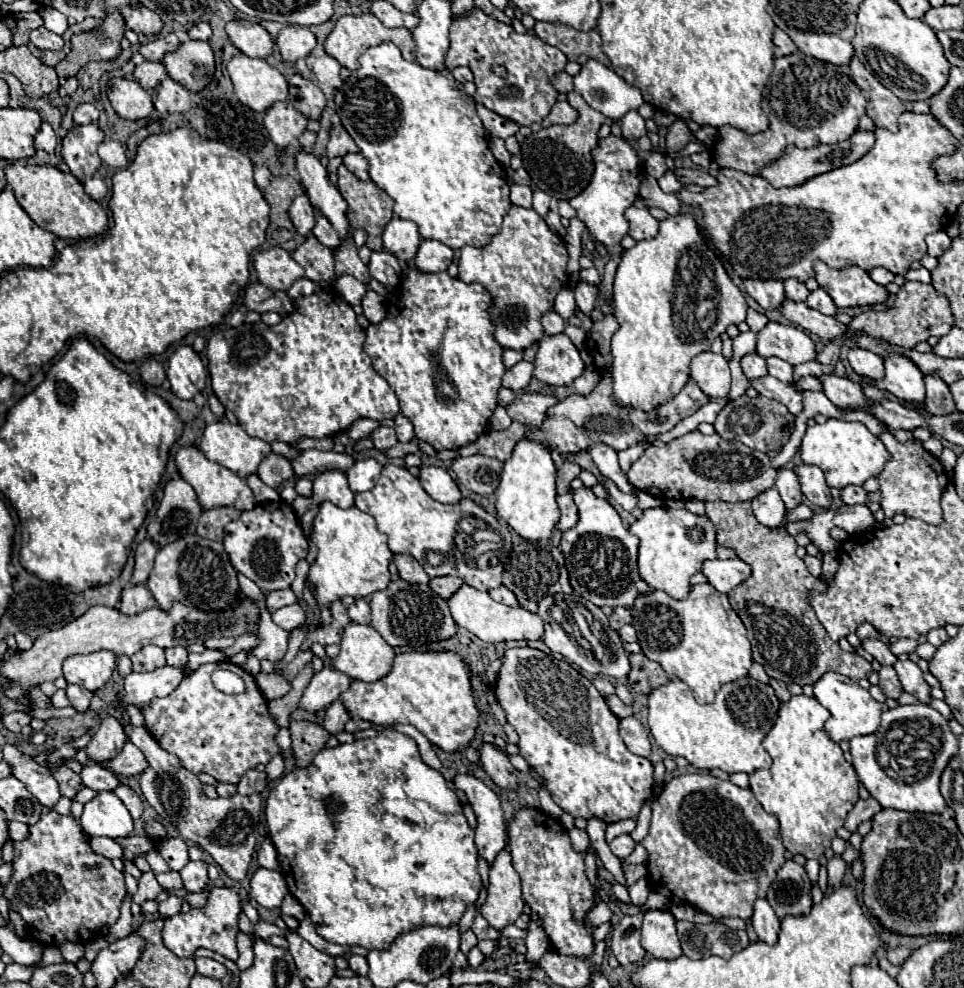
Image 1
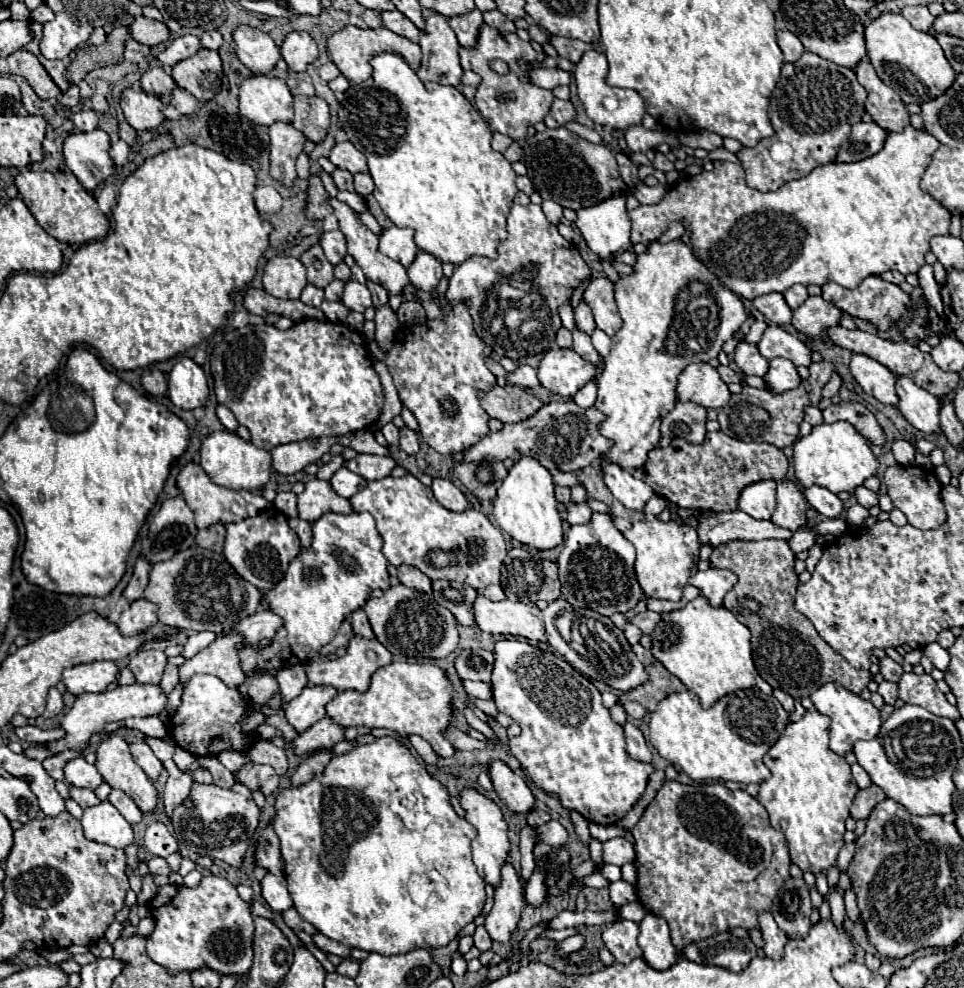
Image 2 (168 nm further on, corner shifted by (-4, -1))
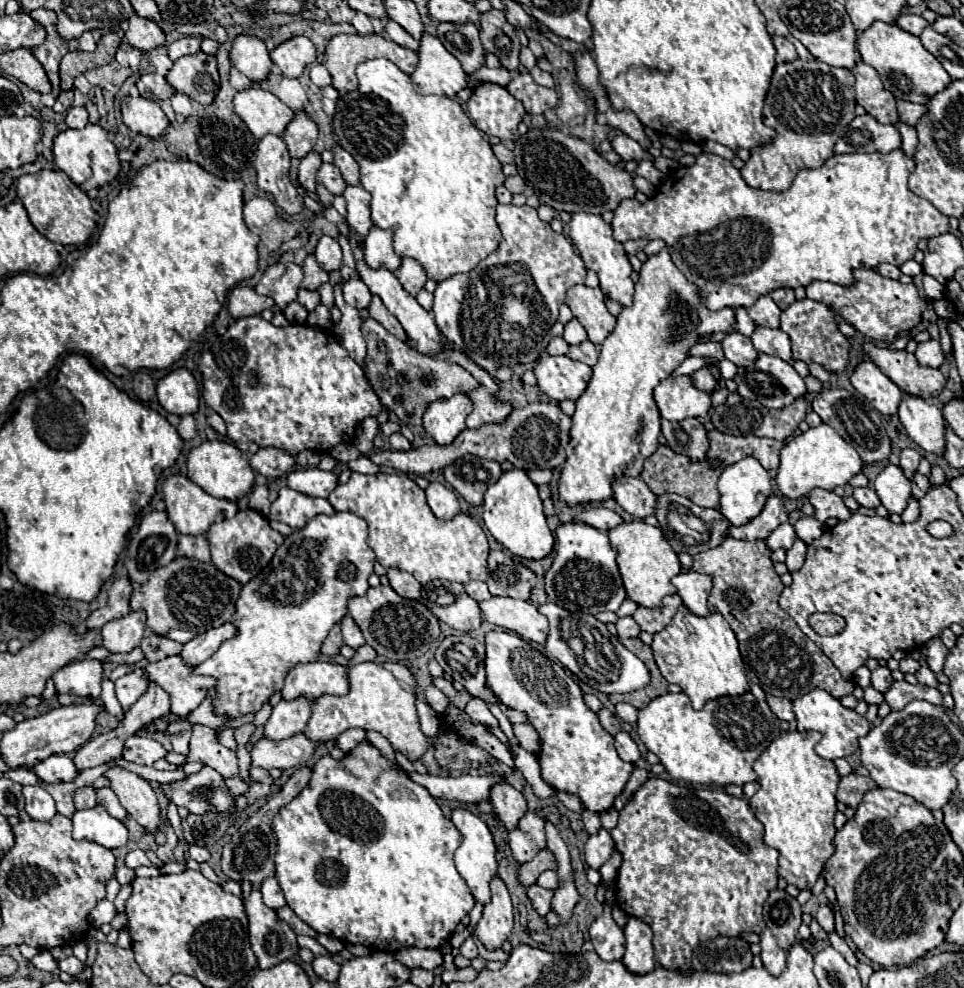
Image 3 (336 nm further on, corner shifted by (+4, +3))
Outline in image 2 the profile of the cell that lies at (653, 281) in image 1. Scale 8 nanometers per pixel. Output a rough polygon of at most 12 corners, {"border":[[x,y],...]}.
{"border":[[680,239],[614,289],[594,407],[634,471],[690,363],[748,315]]}

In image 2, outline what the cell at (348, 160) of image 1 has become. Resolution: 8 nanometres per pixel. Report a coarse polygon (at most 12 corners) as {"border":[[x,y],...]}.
{"border":[[370,173],[354,175],[354,191],[362,199],[374,191]]}

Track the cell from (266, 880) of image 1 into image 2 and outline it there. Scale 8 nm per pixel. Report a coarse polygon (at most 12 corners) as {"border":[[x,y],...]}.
{"border":[[266,873],[262,897],[272,911],[286,911],[292,899],[284,875]]}

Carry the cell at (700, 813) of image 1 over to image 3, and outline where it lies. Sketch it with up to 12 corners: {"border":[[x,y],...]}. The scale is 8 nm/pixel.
{"border":[[648,779],[610,831],[654,957],[764,929],[746,799]]}

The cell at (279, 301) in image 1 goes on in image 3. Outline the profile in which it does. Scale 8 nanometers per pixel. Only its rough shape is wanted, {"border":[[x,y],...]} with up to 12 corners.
{"border":[[234,287],[228,311],[234,319],[272,309],[270,297],[252,287]]}

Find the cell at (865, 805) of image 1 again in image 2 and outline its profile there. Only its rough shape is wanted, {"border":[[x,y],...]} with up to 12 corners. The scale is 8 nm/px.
{"border":[[876,785],[860,789],[850,807],[854,819],[866,819],[886,795]]}

